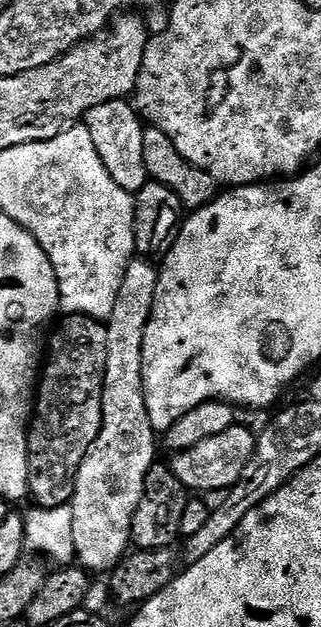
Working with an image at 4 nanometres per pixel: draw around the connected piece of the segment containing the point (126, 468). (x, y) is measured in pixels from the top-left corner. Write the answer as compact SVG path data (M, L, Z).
M132 258L125 270L125 278L121 278L117 306L113 306L111 319L106 321L107 361L103 383L103 428L99 432L99 437L93 442L85 462L79 467L79 473L75 479L75 493L70 503L73 510L75 559L84 569L92 573L103 571L106 573L128 555L133 514L137 510L137 502L141 502L147 471L152 465L147 461L147 452L157 452L157 442L155 442L157 433L149 422L143 397L143 339L145 326L153 310L159 281L159 268L151 264L154 263L147 258Z

